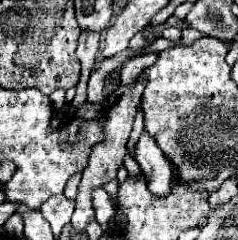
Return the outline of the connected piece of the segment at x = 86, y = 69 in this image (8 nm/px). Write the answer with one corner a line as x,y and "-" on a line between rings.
81,33
79,37
79,47
77,47
77,59
81,61
81,75
79,75
79,83
77,83
77,95
71,101
71,107
77,109
81,107
87,99
87,79
93,71
95,65
95,57
99,51
99,33

